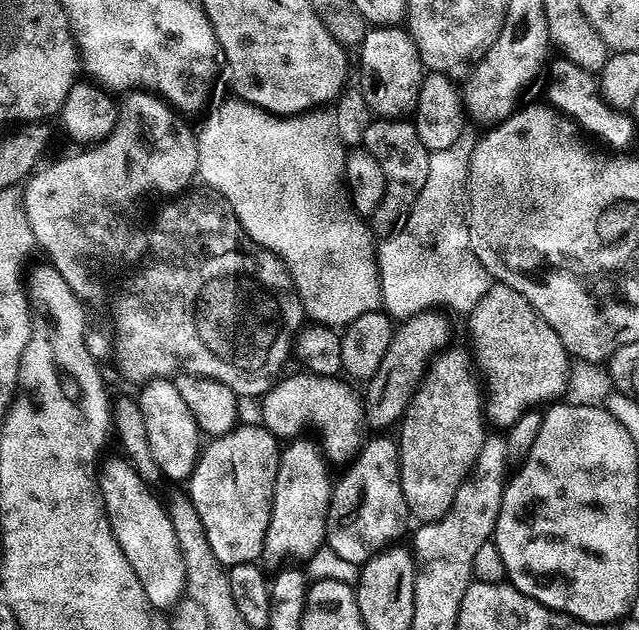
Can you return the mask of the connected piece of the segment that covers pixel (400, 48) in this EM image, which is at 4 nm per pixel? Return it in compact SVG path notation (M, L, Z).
M394 25L373 27L365 34L359 46L361 52L361 82L359 88L372 112L378 118L405 119L417 108L419 87L423 76L417 42L404 28Z

